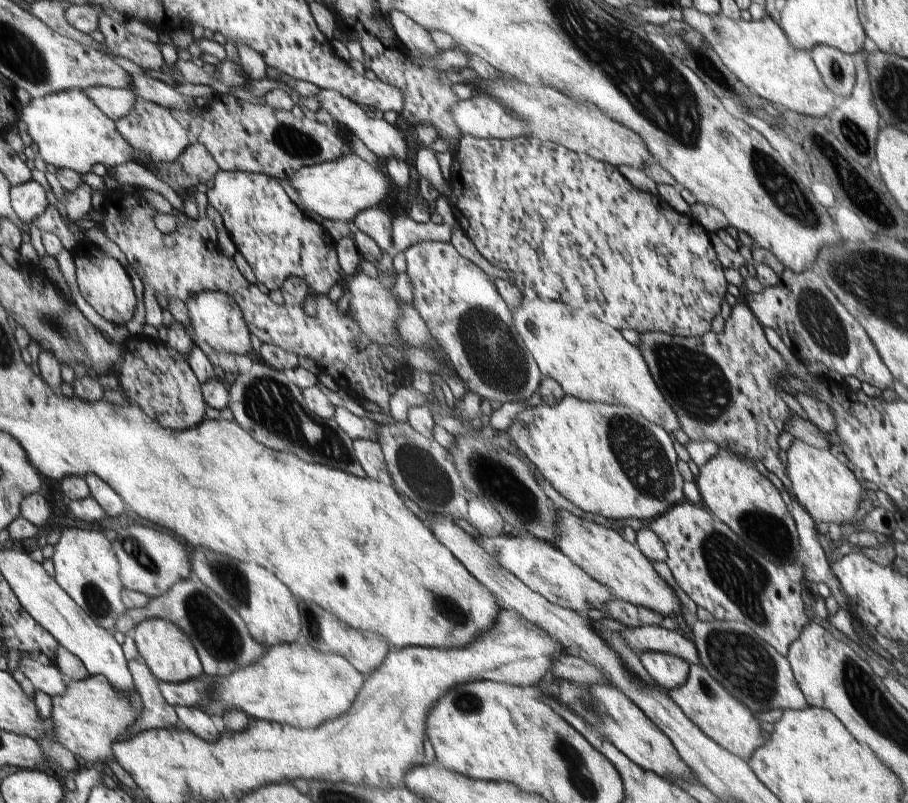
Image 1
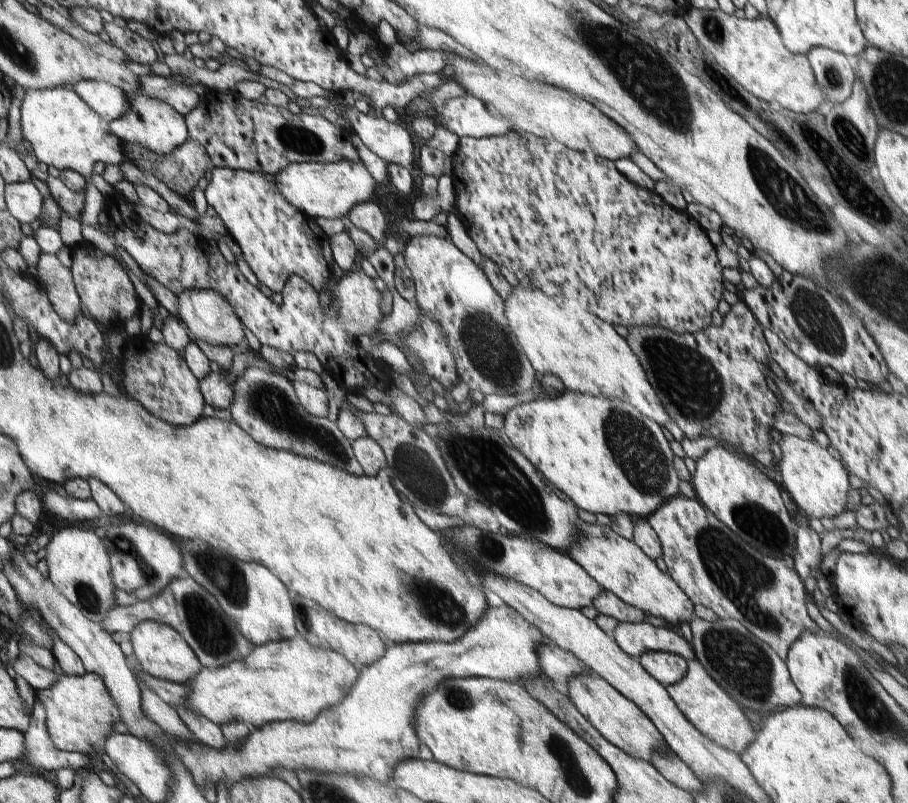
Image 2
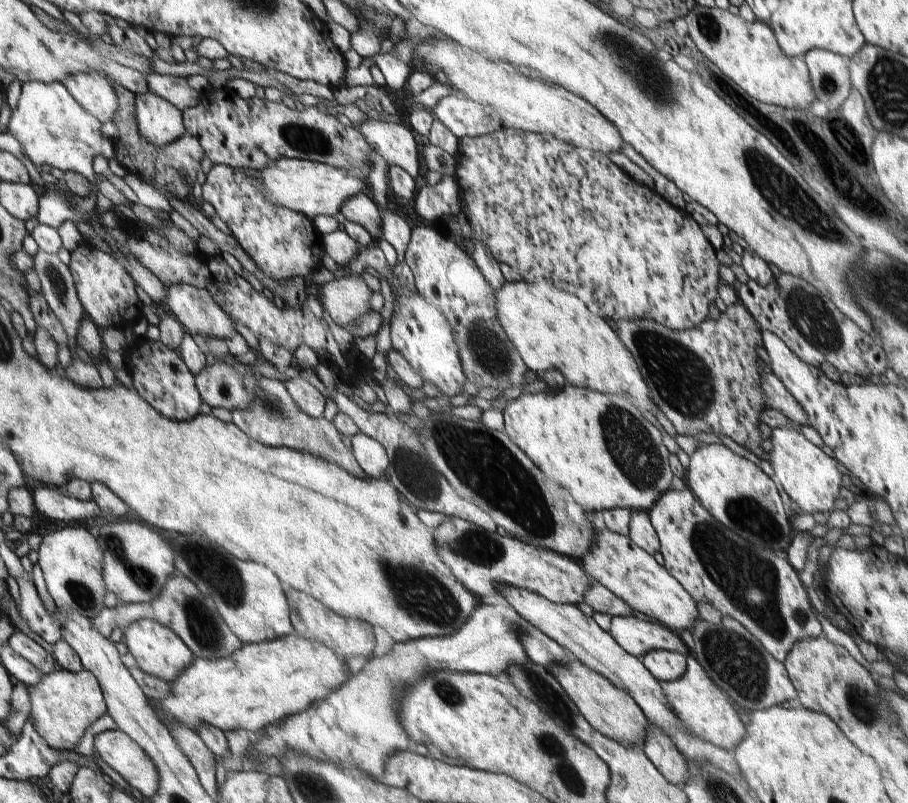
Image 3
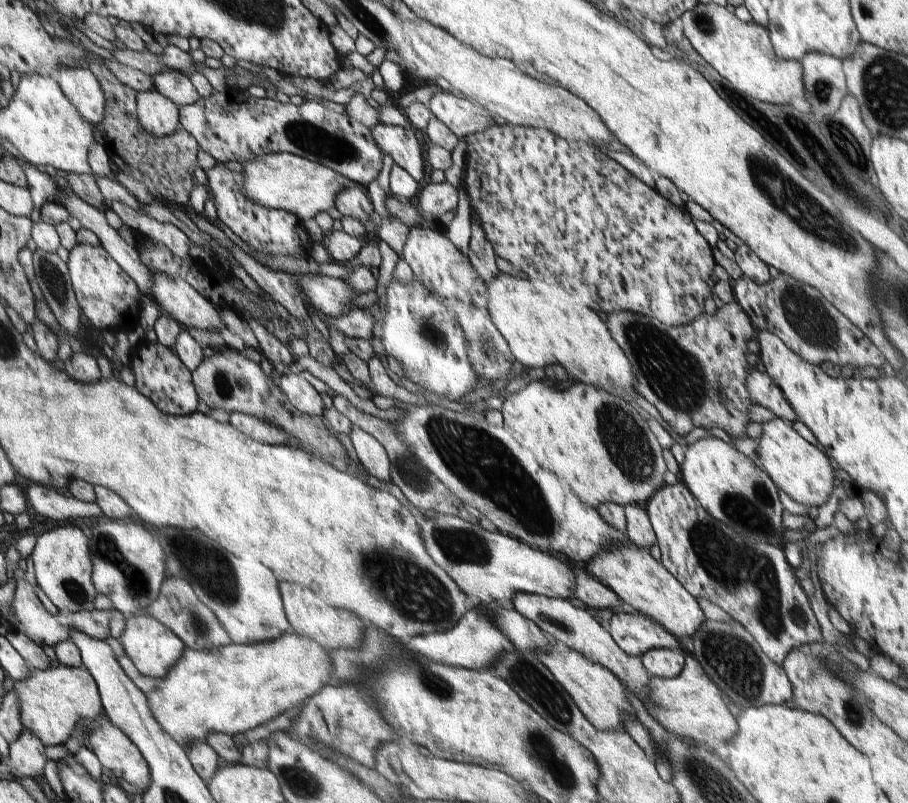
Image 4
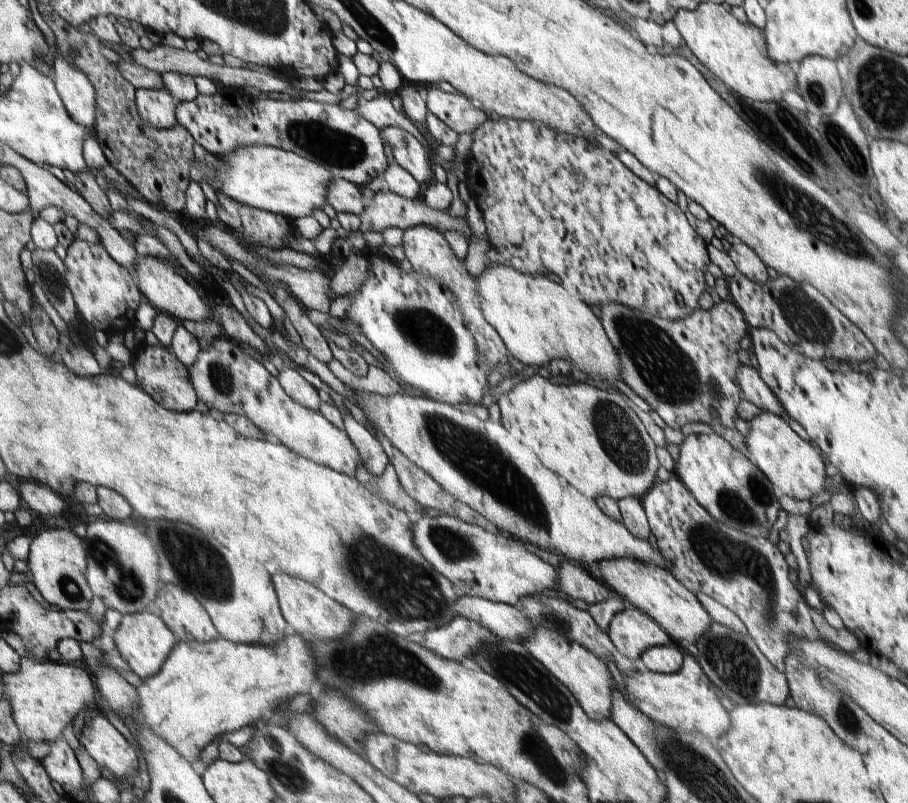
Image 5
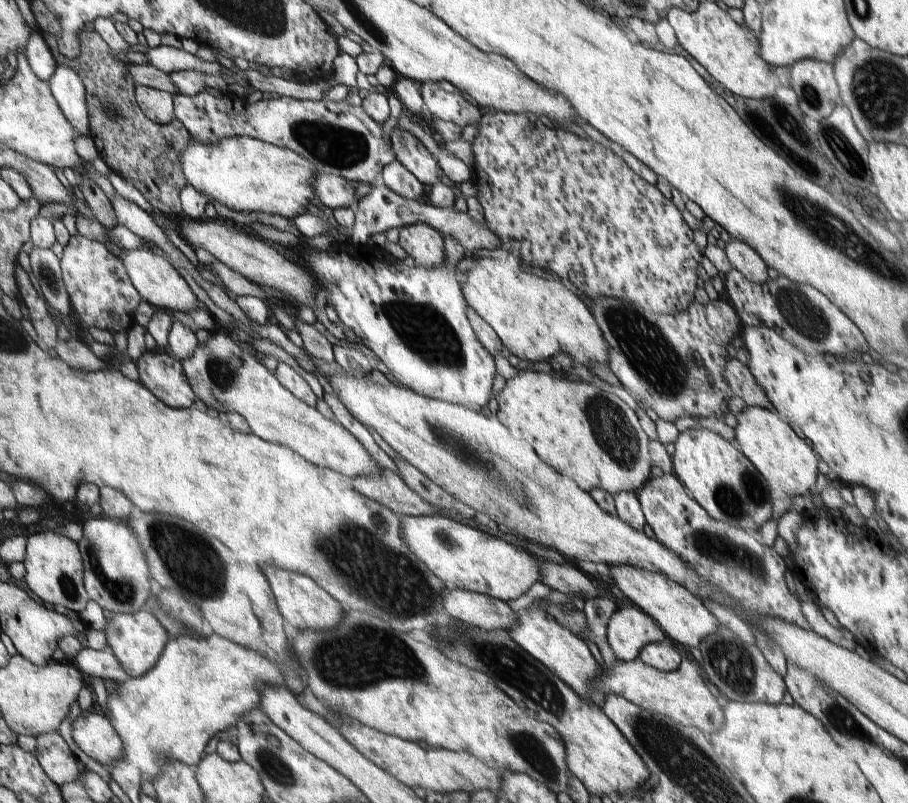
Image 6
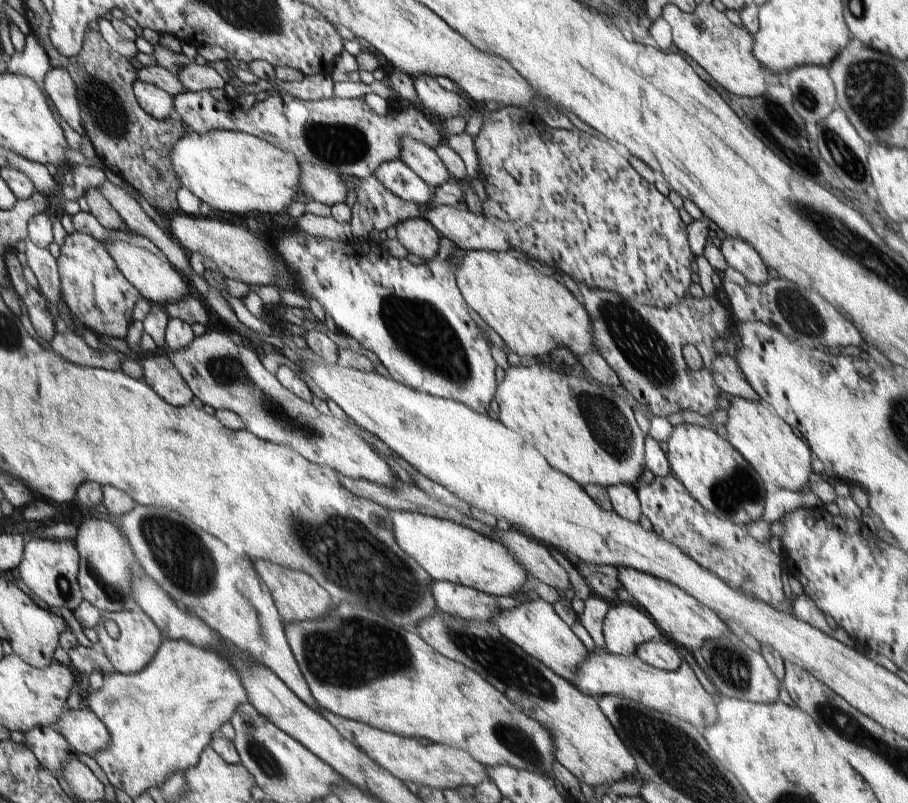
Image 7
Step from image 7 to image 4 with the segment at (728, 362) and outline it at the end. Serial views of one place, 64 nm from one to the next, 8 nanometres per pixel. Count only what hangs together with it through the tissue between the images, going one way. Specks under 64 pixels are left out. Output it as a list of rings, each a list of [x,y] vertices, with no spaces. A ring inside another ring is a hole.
[[[749,368],[745,376],[745,388],[749,392],[749,398],[753,404],[767,408],[775,418],[781,418],[783,422],[793,422],[795,412],[791,406],[785,402],[783,392],[771,382],[771,378],[765,372],[759,372],[755,368]]]

